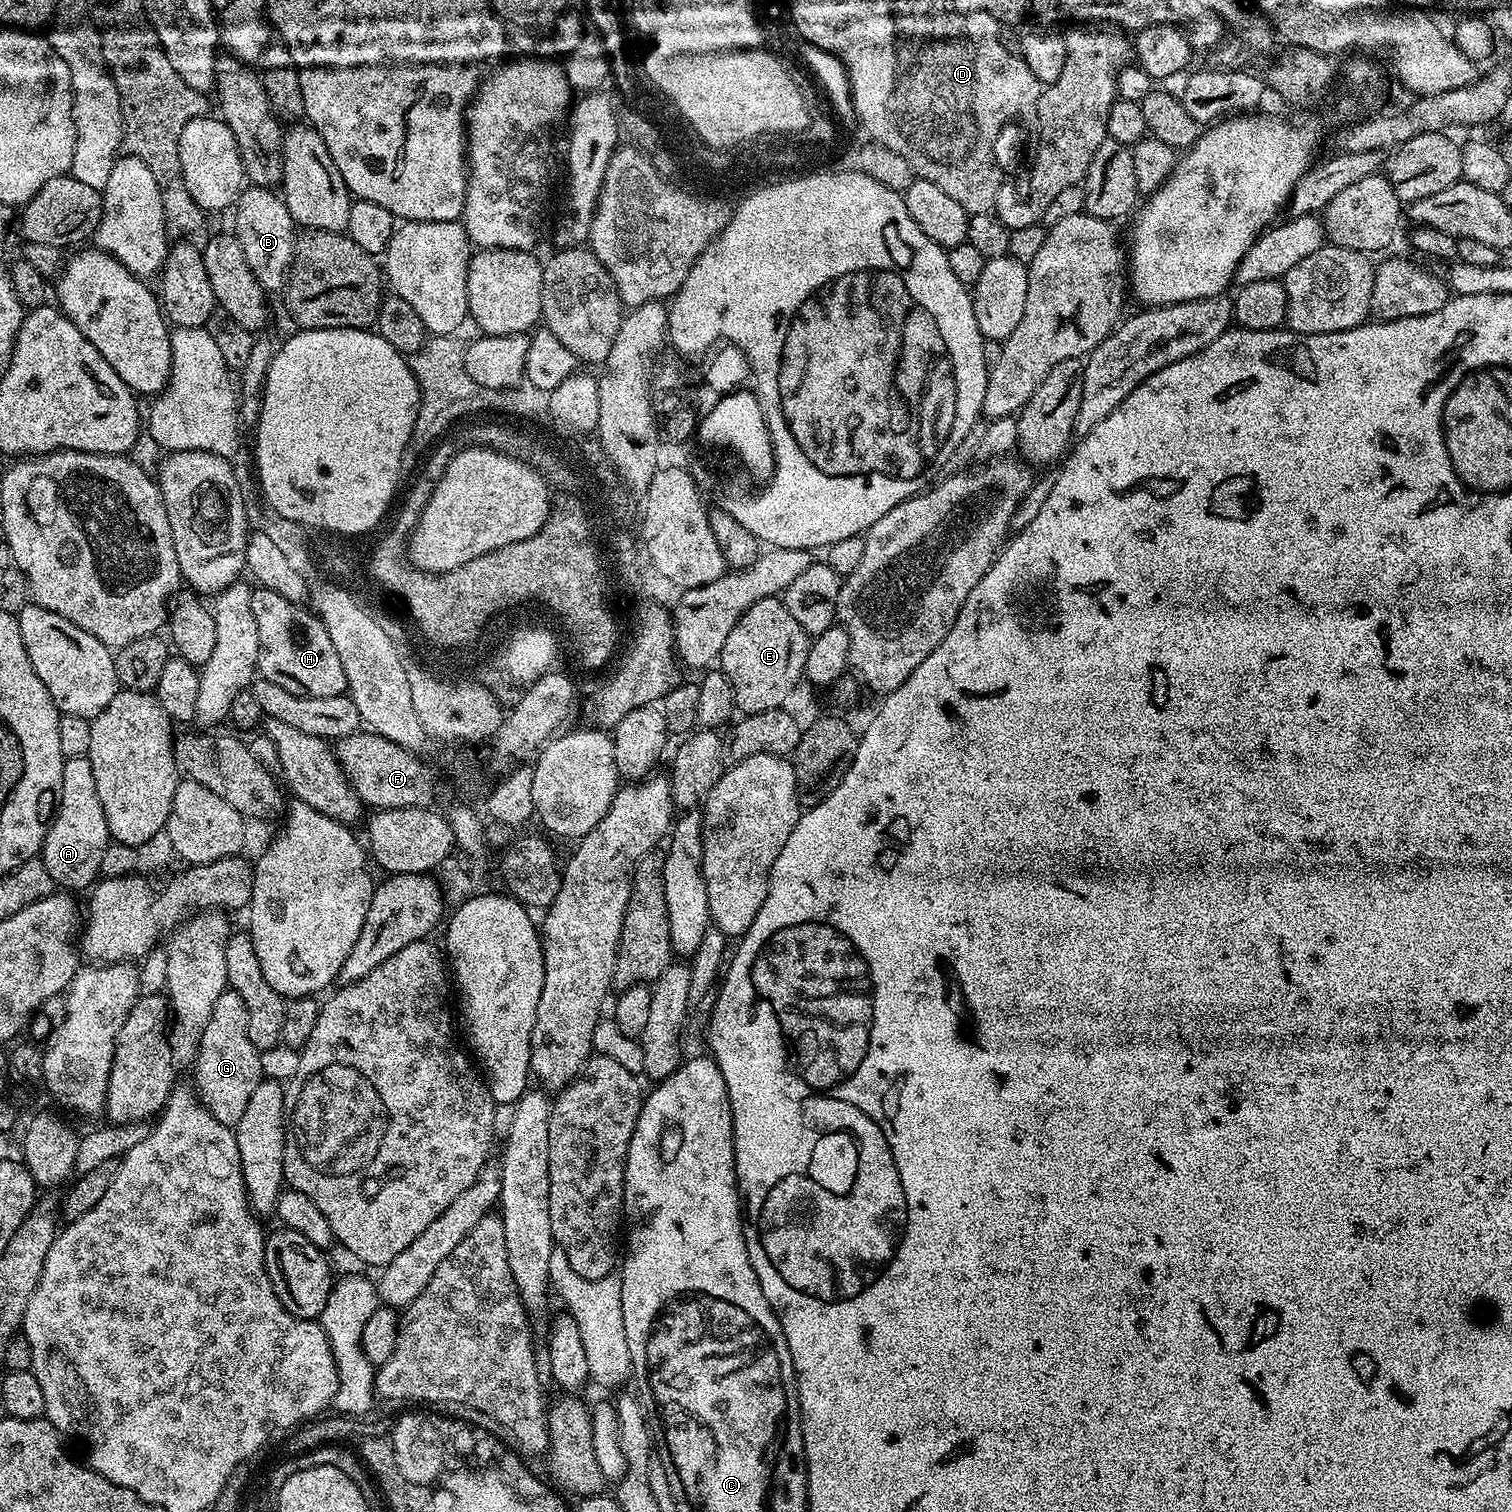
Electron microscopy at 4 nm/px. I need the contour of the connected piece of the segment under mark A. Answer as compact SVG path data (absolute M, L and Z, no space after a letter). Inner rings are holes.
M69 756L62 766L62 790L56 815L44 839L42 859L50 870L53 885L64 890L91 889L101 875L100 867L110 837L102 802L98 802L98 786L94 786L94 766L87 756Z

